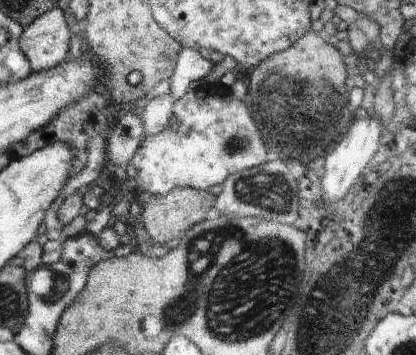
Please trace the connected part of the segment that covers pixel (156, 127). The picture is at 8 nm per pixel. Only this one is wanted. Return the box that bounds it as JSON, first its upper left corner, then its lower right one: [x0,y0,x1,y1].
[140,93,176,137]

